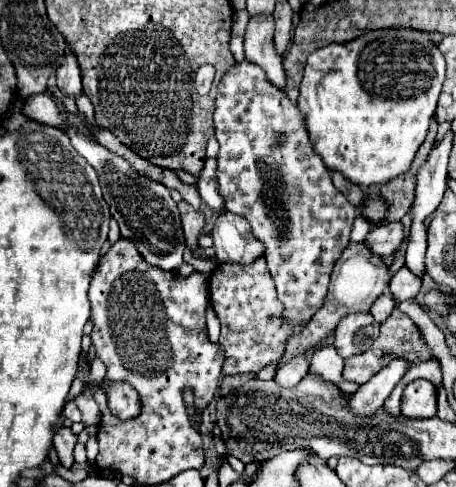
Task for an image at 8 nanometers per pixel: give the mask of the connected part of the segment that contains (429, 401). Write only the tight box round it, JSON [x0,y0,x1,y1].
[402,378,436,418]

